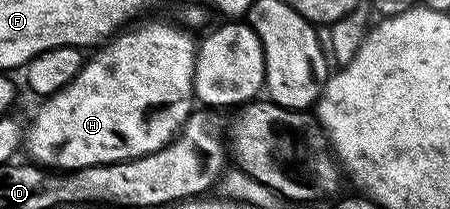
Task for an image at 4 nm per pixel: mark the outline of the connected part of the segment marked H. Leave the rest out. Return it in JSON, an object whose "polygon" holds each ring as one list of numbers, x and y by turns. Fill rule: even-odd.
{"polygon":[[140,22,122,29,116,37,106,41,96,51,98,54,90,62,88,59,62,90,48,95,42,101,45,103,34,116,33,123,28,123,23,141,24,152,33,157,30,159,36,165,57,172,68,172,99,164,126,162,129,158,155,152,177,137,195,109,193,73,197,63,198,43,195,38,193,42,189,35,192,33,180,25]]}

